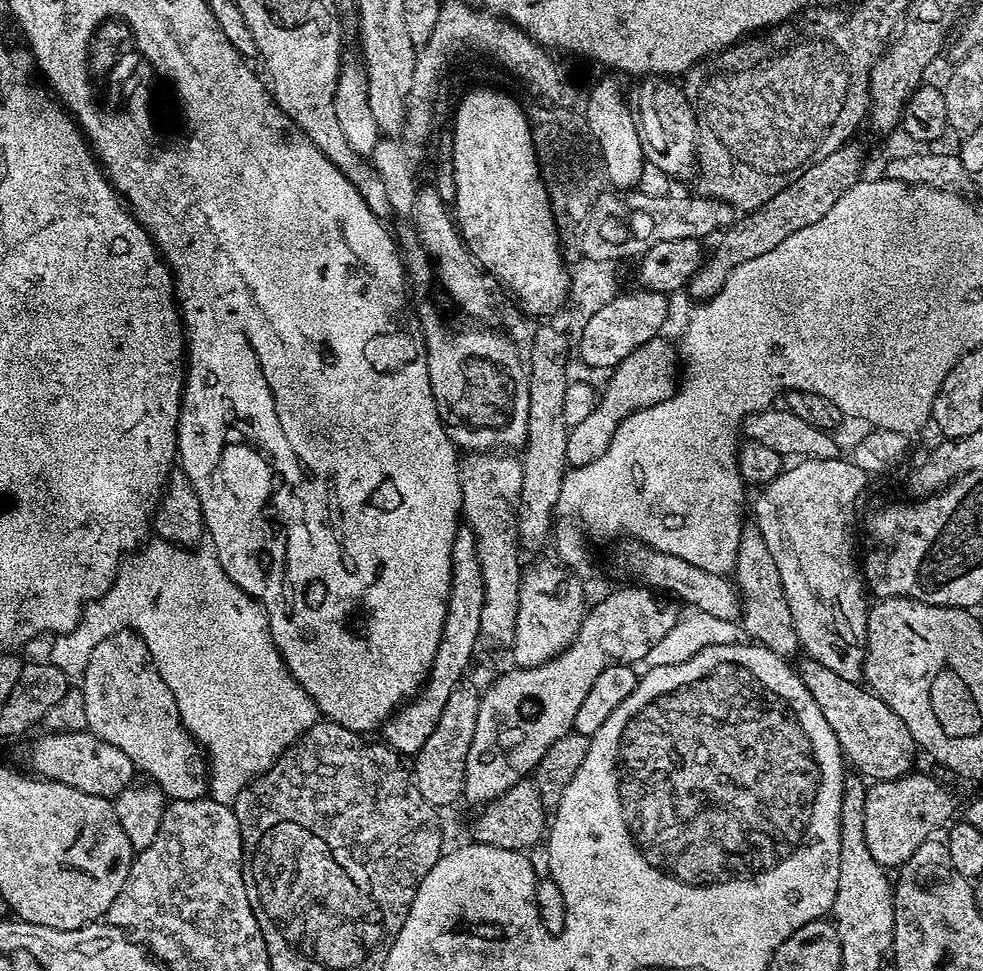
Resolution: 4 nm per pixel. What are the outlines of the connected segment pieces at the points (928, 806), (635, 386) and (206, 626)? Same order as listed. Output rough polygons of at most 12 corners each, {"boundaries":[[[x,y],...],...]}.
{"boundaries":[[[919,770],[875,781],[866,846],[899,869],[953,819],[955,798]],[[657,338],[611,373],[571,427],[569,465],[595,464],[627,416],[669,399],[672,352]],[[145,543],[80,620],[136,620],[211,799],[318,720],[215,555]]]}

